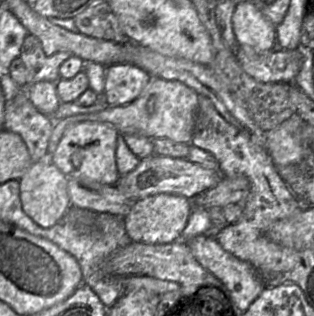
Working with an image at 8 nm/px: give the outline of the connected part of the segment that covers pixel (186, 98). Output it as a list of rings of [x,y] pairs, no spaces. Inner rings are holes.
[[[152,78],[144,87],[140,95],[131,103],[121,106],[106,106],[91,113],[67,116],[55,120],[48,142],[48,159],[55,151],[65,130],[71,125],[94,121],[103,122],[115,127],[120,134],[139,134],[151,139],[170,139],[178,143],[190,143],[193,135],[194,123],[198,111],[198,94],[178,81]]]

